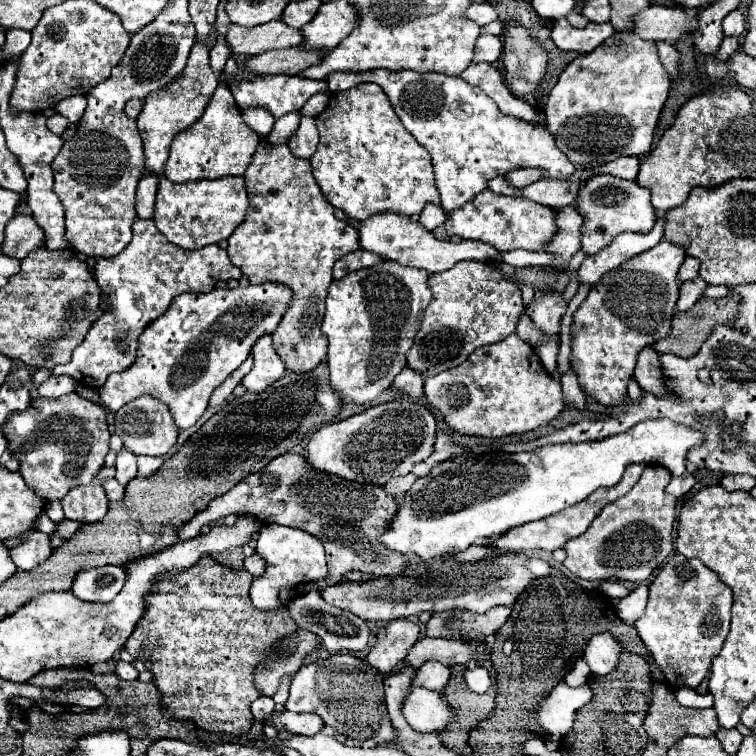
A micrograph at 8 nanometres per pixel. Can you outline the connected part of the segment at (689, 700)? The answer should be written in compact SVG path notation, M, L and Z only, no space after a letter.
M676 688L674 694L676 694L678 702L682 706L688 706L688 708L710 708L712 706L712 696L710 694L698 694L692 688L688 688L688 690Z

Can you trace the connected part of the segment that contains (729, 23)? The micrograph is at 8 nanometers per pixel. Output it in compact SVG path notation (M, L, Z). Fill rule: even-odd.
M734 10L730 12L724 22L722 22L722 28L724 28L724 34L726 36L740 36L744 32L744 16L740 10Z

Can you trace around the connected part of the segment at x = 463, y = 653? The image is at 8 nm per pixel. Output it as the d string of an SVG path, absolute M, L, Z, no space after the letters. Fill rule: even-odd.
M420 638L412 648L408 648L406 664L412 668L420 668L428 660L438 660L444 666L452 664L468 664L476 644L452 642L446 638Z

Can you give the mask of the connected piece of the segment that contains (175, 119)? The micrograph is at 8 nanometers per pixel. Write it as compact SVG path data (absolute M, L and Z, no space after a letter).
M214 28L212 30L212 44L200 44L196 40L196 44L192 46L192 52L188 56L188 64L182 70L180 78L176 78L166 88L156 90L148 98L144 98L144 108L142 108L136 122L138 122L142 142L144 142L144 156L146 156L144 170L146 172L156 174L156 176L160 176L164 172L164 164L168 160L168 150L170 150L172 138L178 132L192 126L202 116L206 104L210 102L210 98L218 86L218 76L214 74L214 70L210 68L210 62L208 62L208 54L214 48L216 38L218 38L218 32Z

